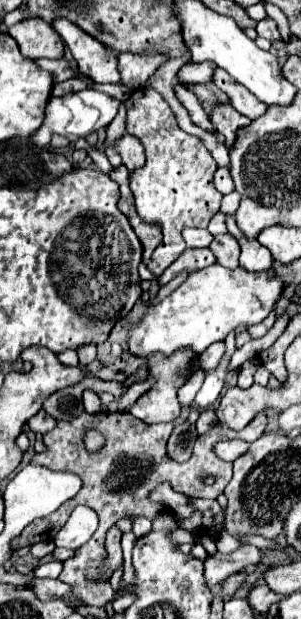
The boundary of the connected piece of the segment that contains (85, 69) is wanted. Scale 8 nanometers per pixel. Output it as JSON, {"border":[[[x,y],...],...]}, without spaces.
{"border":[[[54,18],[52,26],[70,48],[82,74],[90,76],[94,82],[120,82],[116,70],[118,56],[114,52],[108,52],[106,46],[80,30],[68,18]]]}

